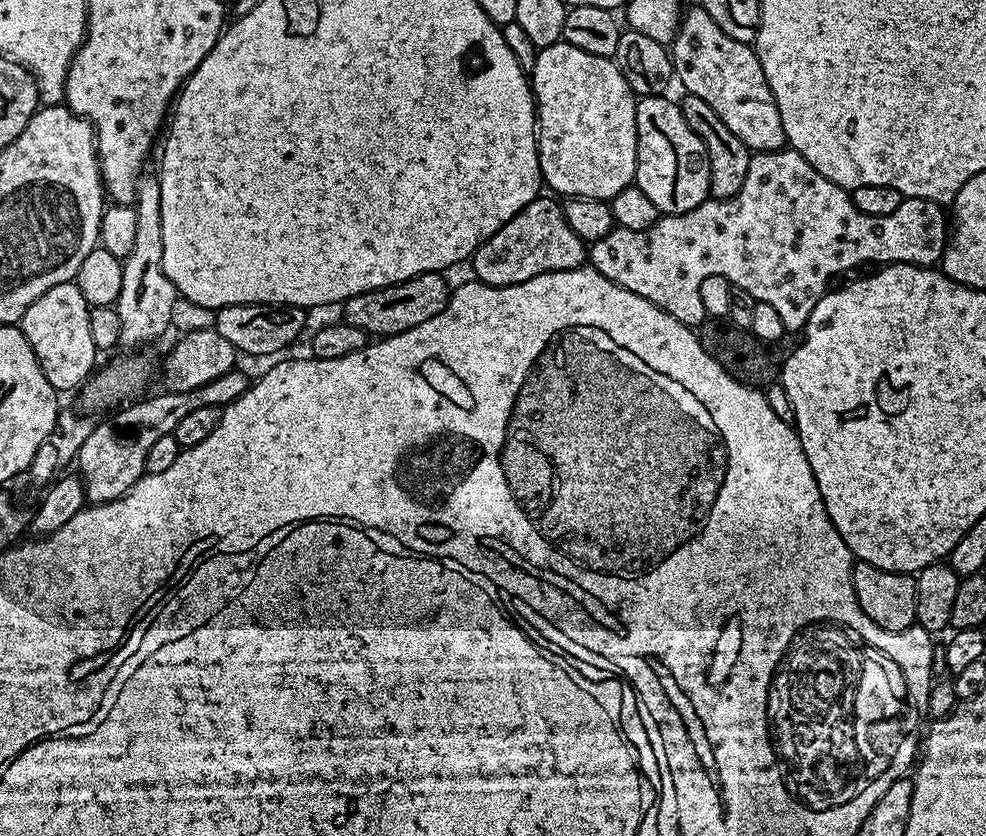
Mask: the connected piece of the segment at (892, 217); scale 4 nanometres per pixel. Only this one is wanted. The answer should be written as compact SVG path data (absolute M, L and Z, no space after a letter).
M787 146L776 152L757 152L750 162L742 190L728 200L707 199L694 210L677 216L661 215L650 230L613 228L606 238L590 246L590 264L610 282L646 298L678 322L691 325L692 311L698 308L698 293L702 282L711 276L726 277L735 288L746 290L756 301L770 302L782 317L789 333L799 333L805 327L820 301L829 291L832 279L839 272L848 272L859 264L919 264L939 265L950 235L950 220L945 205L910 196L894 210L894 214L871 216L854 206L849 189L822 178L802 154Z

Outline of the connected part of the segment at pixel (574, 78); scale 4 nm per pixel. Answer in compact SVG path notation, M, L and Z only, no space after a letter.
M557 42L539 49L530 74L532 99L536 102L536 127L540 146L540 175L553 193L564 198L612 201L636 179L637 95L622 78L615 59L586 54L578 46Z

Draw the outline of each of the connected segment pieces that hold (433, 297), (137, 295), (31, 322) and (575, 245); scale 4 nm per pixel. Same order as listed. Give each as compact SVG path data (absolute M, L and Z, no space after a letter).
M427 272L418 274L406 282L398 282L394 286L358 294L344 301L343 323L358 326L358 330L368 333L372 338L387 338L394 334L402 334L406 330L414 330L414 326L422 326L422 322L434 318L434 314L438 314L448 305L450 284L447 284L444 278L441 273Z
M148 174L141 179L134 207L138 231L134 238L134 250L122 261L122 290L114 305L118 318L122 318L119 347L124 350L140 350L143 344L169 331L172 315L178 306L176 287L170 278L166 278L162 266L162 190L159 175Z
M75 282L59 284L34 301L18 325L38 358L38 366L42 366L42 374L46 374L46 382L57 393L79 389L97 367L98 353L94 338L90 338L89 307Z
M541 194L530 201L523 210L514 214L514 218L510 218L510 222L506 222L506 226L502 226L502 230L478 246L470 261L471 275L475 279L495 288L505 288L530 282L530 278L538 278L538 274L574 270L585 263L584 240L570 230L570 222L566 222L561 201L547 195Z

